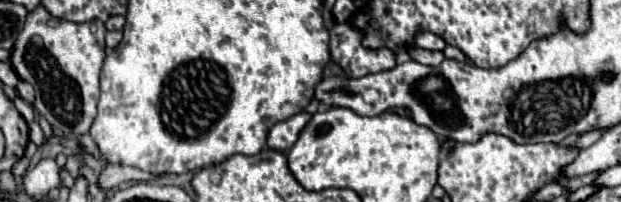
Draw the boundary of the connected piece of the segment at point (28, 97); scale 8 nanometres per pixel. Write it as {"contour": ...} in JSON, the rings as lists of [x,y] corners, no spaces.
{"contour":[[[20,80],[19,83],[16,86],[16,89],[19,93],[19,96],[27,101],[28,103],[33,103],[35,98],[35,89],[26,81]]]}

